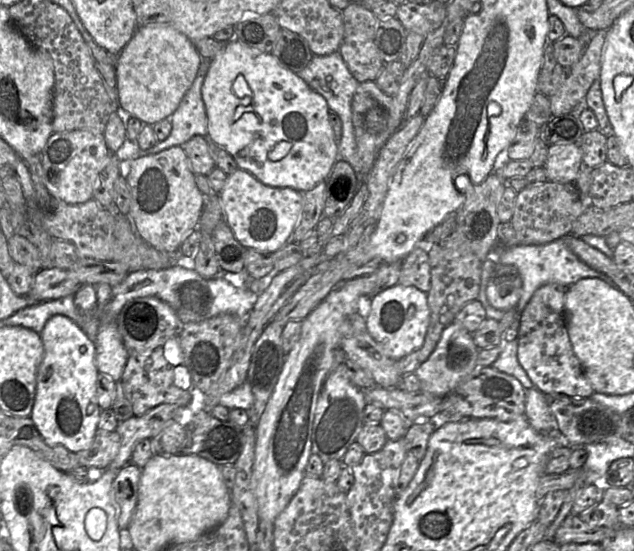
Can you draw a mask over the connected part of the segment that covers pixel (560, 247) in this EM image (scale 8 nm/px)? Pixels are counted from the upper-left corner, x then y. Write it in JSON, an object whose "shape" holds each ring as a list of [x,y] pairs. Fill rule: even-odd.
{"shape":[[[558,239],[541,245],[502,247],[501,249],[494,251],[491,257],[497,264],[515,266],[520,273],[522,279],[522,294],[516,306],[517,316],[519,317],[534,292],[545,284],[554,283],[569,288],[571,285],[584,278],[598,278],[608,284],[613,284],[607,275],[592,269],[581,261],[568,248],[564,239]]]}

